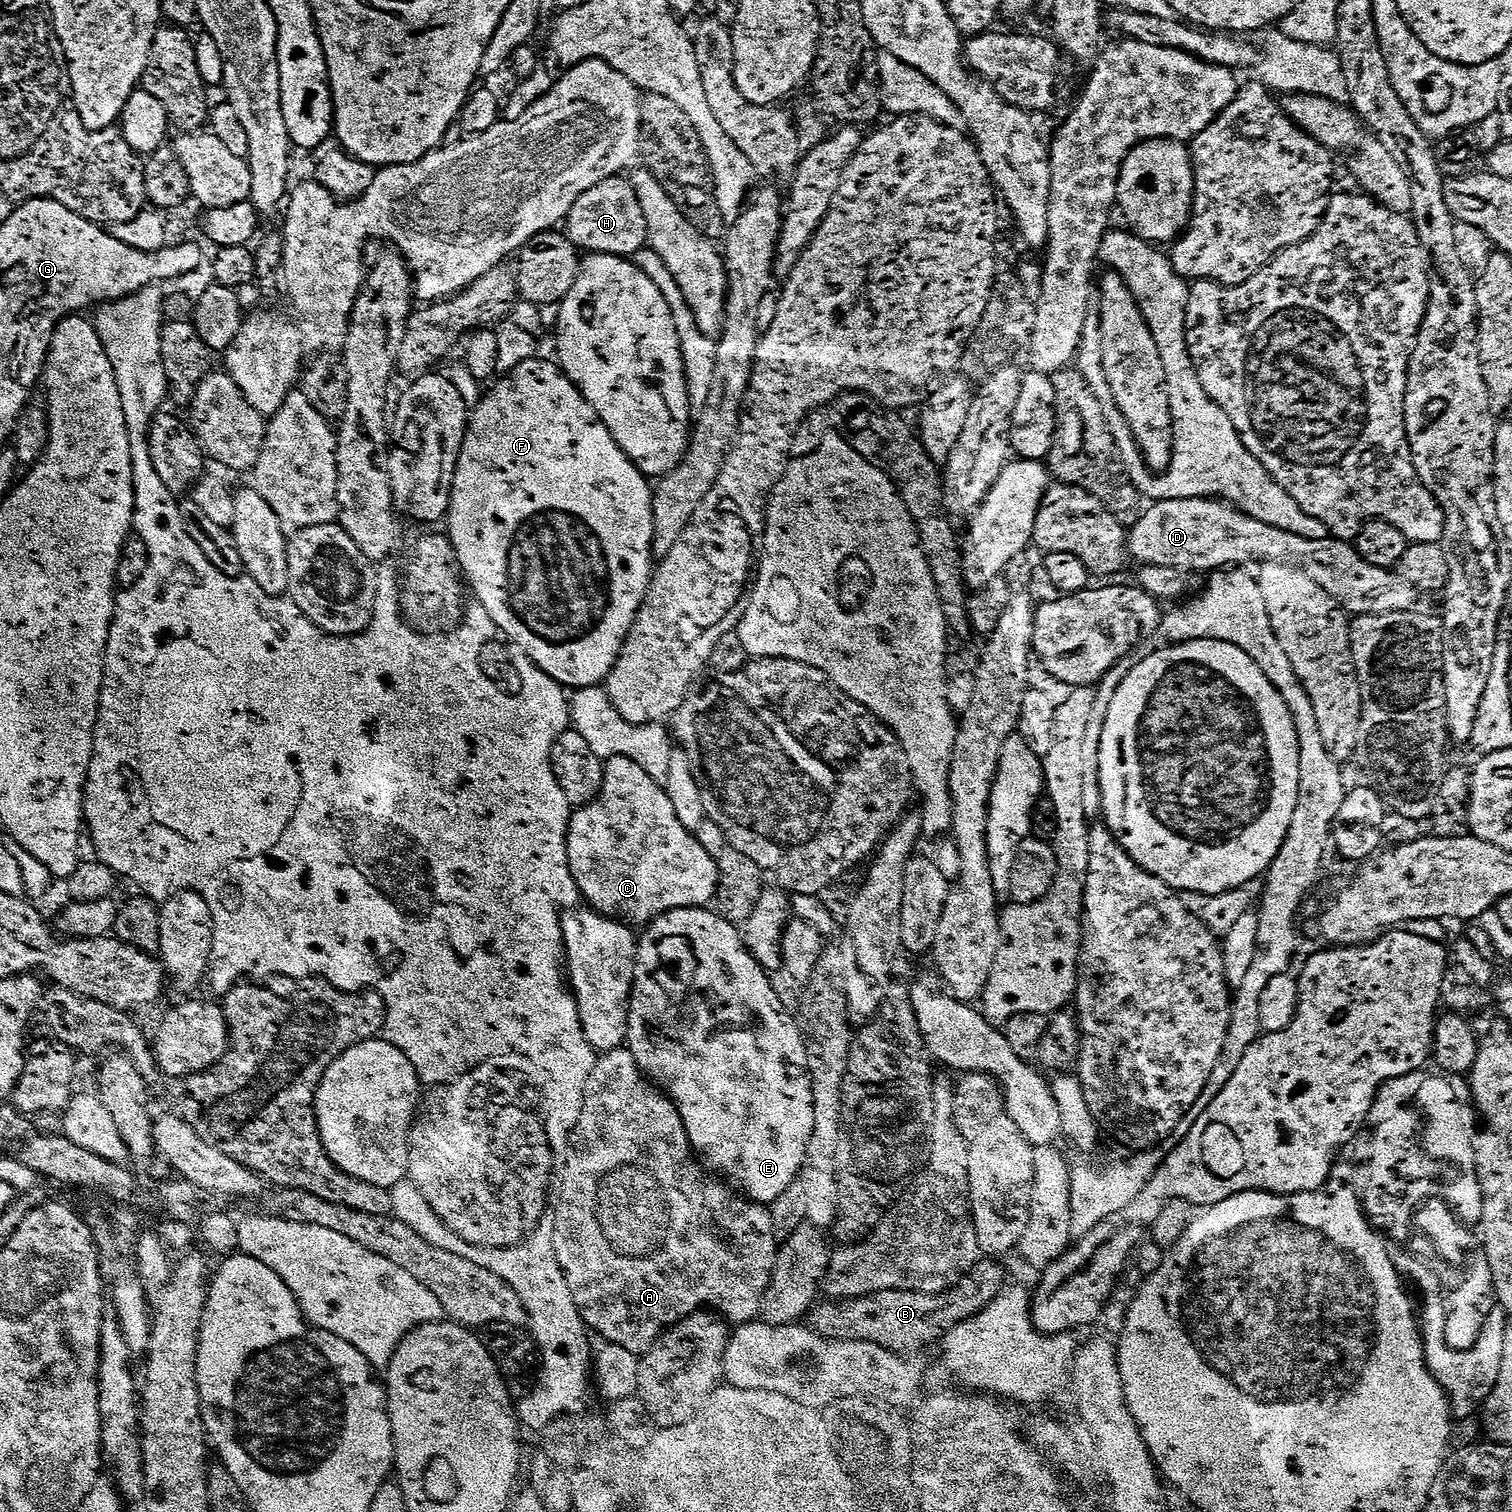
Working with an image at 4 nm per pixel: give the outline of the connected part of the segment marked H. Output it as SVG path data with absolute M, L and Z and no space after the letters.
M615 175L598 182L592 189L586 190L568 212L567 219L562 224L562 231L581 253L632 258L640 247L648 244L642 206L638 206L638 198L631 183L622 179Z

